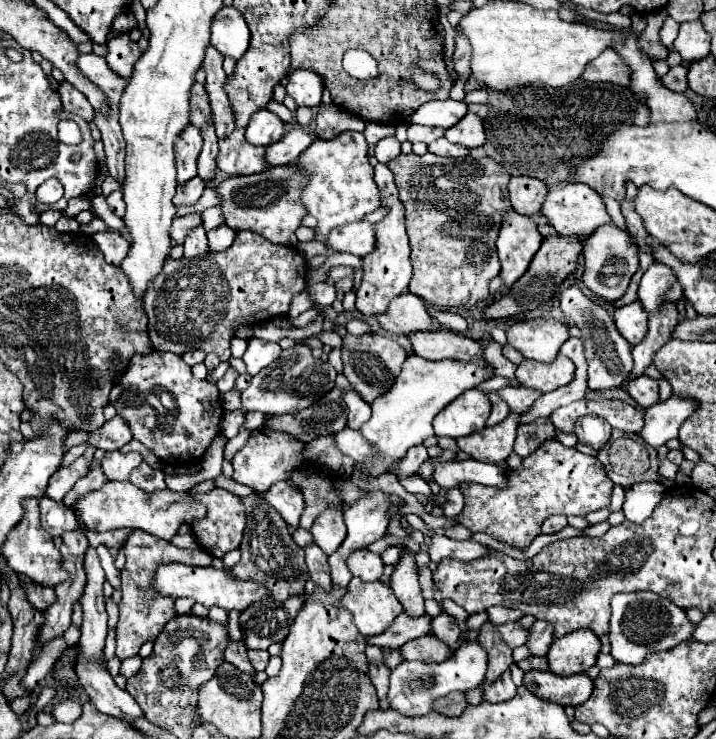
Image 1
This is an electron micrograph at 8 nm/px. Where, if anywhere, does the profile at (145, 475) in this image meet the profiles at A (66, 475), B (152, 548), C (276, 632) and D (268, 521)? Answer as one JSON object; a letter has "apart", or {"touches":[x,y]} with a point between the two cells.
{"A":"apart","B":"apart","C":"apart","D":"apart"}

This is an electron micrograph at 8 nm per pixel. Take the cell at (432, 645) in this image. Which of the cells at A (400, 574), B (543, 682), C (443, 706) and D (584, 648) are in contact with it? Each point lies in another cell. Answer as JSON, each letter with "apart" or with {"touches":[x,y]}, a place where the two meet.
{"A":"apart","B":"apart","C":"apart","D":"apart"}

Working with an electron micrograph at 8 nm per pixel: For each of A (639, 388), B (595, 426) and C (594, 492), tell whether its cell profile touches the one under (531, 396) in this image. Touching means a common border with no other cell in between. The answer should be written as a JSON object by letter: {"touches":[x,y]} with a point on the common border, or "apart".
{"A":"apart","B":"apart","C":"apart"}

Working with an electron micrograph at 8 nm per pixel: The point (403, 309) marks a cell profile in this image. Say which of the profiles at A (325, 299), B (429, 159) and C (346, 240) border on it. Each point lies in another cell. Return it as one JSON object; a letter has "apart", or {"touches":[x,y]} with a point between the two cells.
{"A":"apart","B":{"touches":[418,296]},"C":"apart"}

